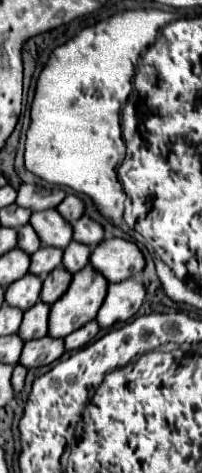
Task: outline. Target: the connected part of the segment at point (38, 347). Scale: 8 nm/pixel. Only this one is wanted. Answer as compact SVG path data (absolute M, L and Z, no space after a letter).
M53 337L33 339L31 343L25 343L19 357L19 365L27 369L43 367L57 361L61 355L63 355L63 339L53 339Z

